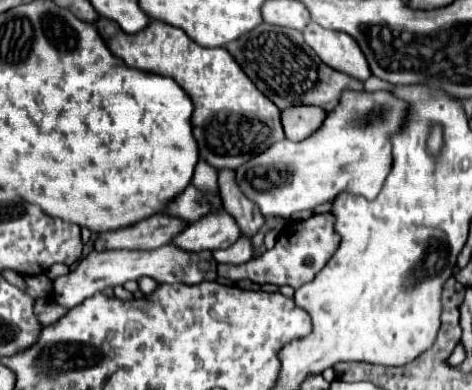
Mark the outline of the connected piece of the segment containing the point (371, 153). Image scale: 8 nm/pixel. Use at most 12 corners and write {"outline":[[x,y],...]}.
{"outline":[[344,89],[304,141],[236,169],[264,217],[374,199],[408,103]]}

